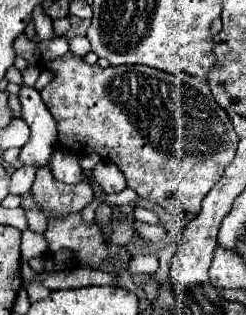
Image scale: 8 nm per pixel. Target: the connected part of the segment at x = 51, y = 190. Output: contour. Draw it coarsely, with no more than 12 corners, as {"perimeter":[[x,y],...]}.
{"perimeter":[[52,167],[36,171],[32,199],[46,217],[80,213],[92,203],[88,183],[66,185]]}

